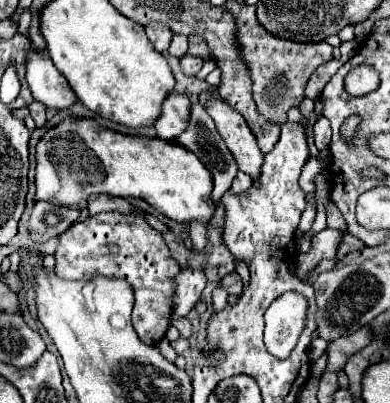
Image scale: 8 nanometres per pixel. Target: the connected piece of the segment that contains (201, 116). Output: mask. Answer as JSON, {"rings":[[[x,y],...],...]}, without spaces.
{"rings":[[[193,103],[193,105],[191,105],[191,119],[187,121],[187,127],[185,127],[183,135],[177,137],[177,143],[183,145],[185,149],[193,151],[193,153],[203,161],[203,165],[211,171],[211,175],[213,175],[213,193],[211,193],[211,199],[213,199],[215,207],[219,207],[221,197],[223,197],[225,191],[231,187],[231,181],[233,181],[233,177],[237,175],[237,163],[235,163],[231,151],[227,149],[227,145],[223,143],[219,131],[215,129],[213,119],[209,117],[209,113],[205,111],[205,107],[203,107],[201,103]]]}

